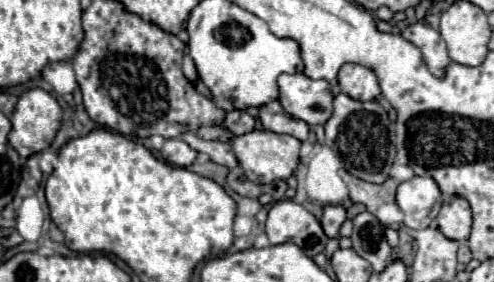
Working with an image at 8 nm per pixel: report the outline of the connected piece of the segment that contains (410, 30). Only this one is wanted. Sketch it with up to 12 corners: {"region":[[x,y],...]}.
{"region":[[427,23],[401,35],[421,49],[429,71],[445,73],[451,63],[445,41]]}

